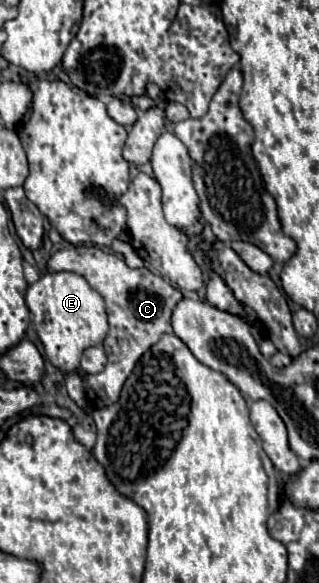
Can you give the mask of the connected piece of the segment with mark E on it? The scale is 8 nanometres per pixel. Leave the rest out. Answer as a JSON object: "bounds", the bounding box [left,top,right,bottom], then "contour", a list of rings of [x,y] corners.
{"bounds":[25,274,107,372],"contour":[[[43,274],[35,284],[29,284],[25,292],[25,302],[33,314],[33,324],[37,328],[39,340],[45,346],[47,358],[63,372],[73,372],[79,366],[83,352],[91,346],[101,344],[107,334],[105,302],[79,274]]]}

